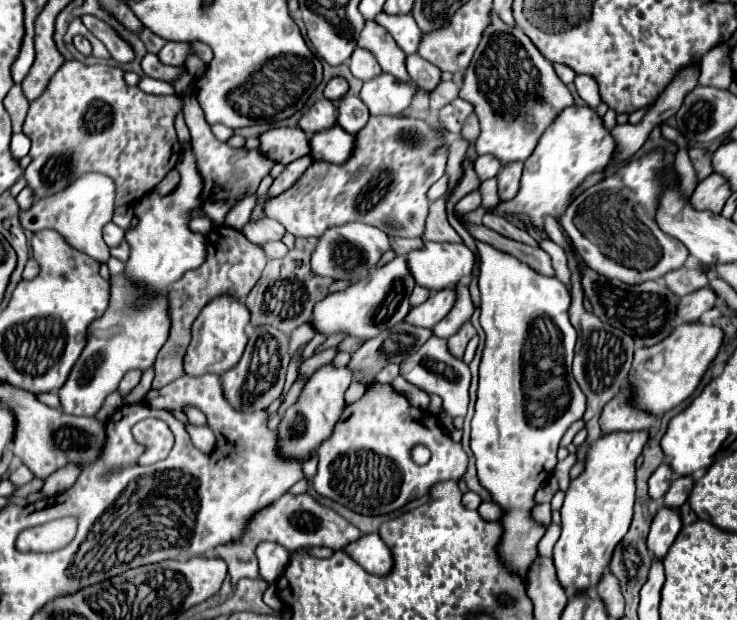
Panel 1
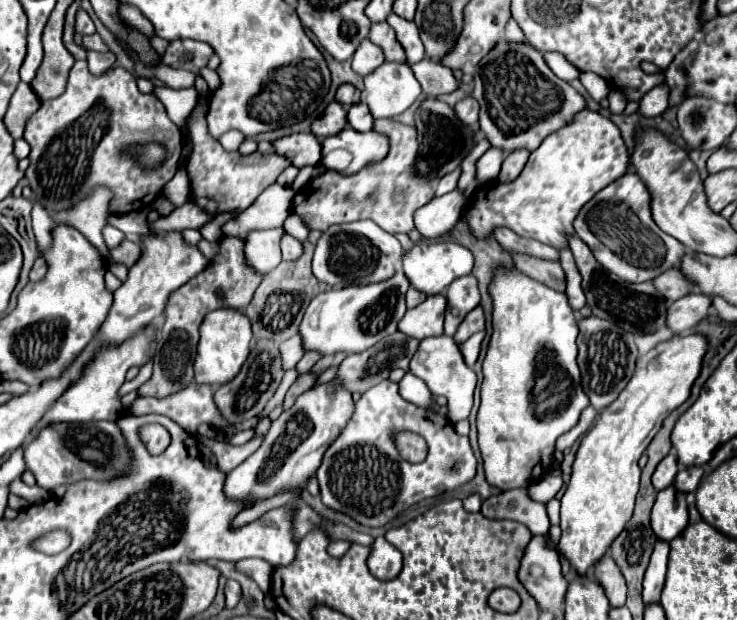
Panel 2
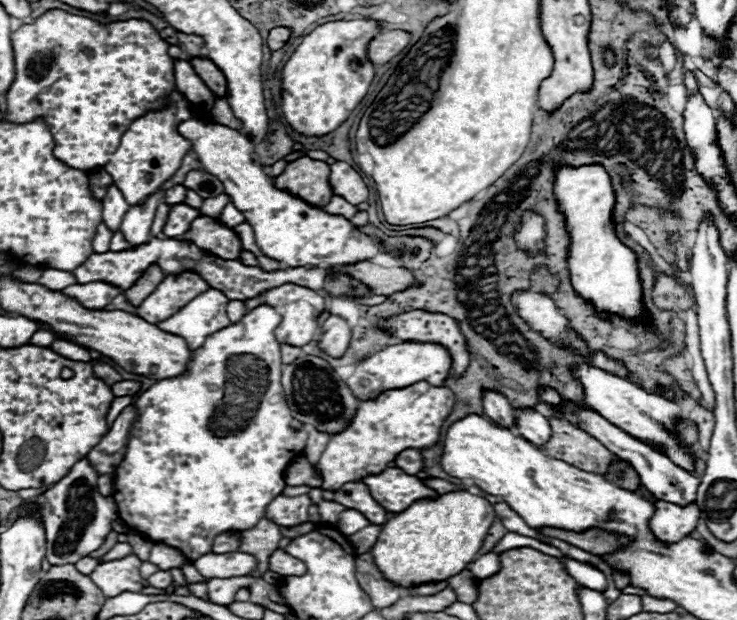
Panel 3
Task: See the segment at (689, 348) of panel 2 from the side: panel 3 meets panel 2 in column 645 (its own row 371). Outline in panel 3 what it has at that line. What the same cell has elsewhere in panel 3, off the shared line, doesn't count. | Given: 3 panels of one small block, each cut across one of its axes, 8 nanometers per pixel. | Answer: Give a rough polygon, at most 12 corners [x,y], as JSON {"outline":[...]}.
{"outline":[[400,342],[348,378],[358,400],[420,380],[444,386],[452,358],[432,342]]}

